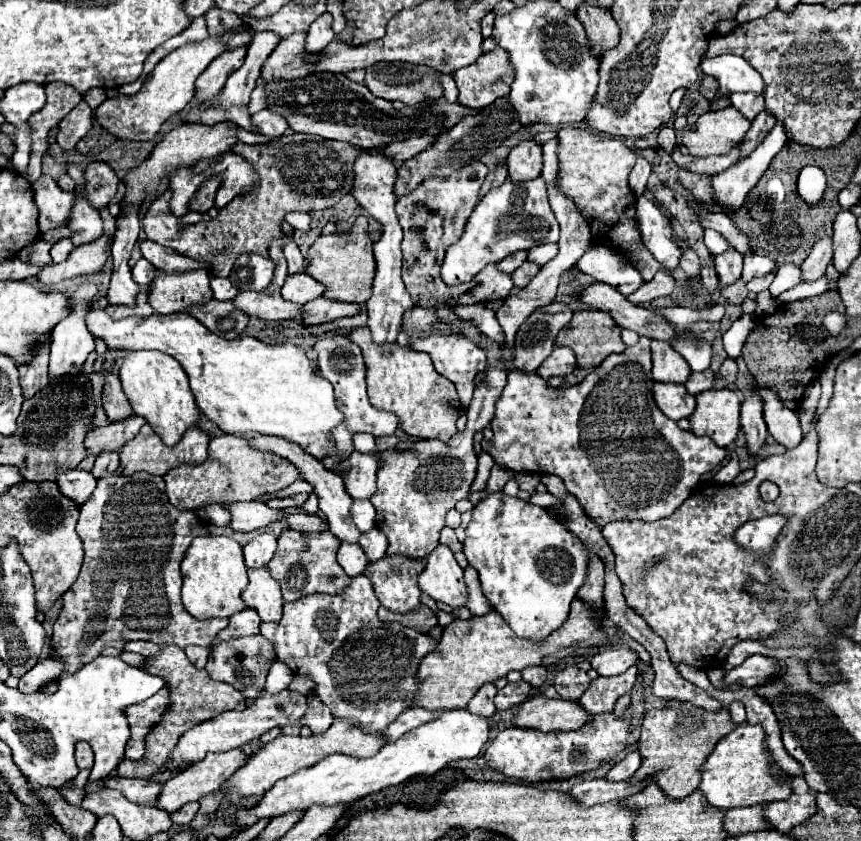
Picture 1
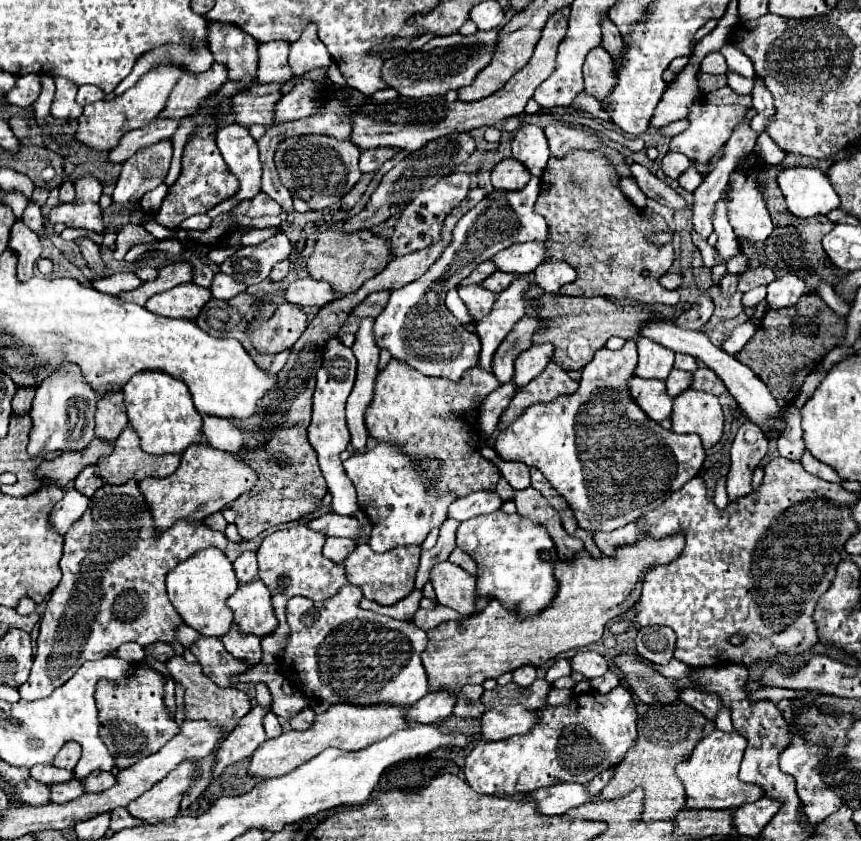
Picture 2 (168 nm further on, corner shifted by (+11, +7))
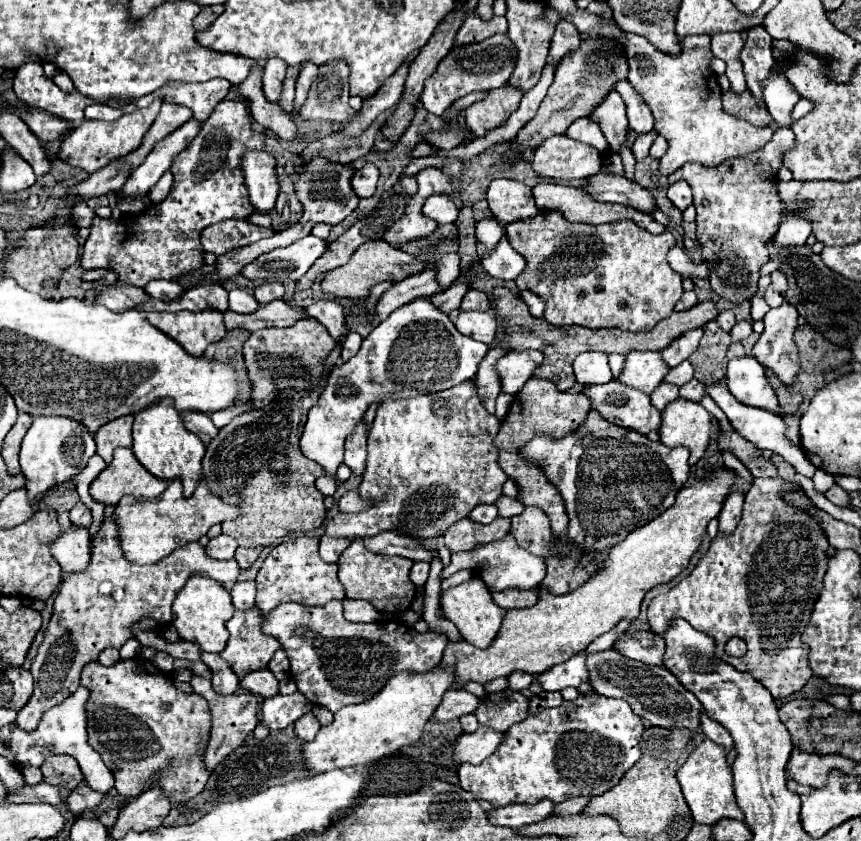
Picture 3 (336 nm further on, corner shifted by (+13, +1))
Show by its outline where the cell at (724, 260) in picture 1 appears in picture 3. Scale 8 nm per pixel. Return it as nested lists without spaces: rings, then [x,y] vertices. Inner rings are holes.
[[[692,328],[688,332],[684,332],[682,336],[674,338],[672,344],[668,348],[664,348],[664,352],[662,352],[664,362],[672,368],[672,366],[680,364],[682,360],[686,360],[698,348],[702,334],[704,334],[704,328]]]

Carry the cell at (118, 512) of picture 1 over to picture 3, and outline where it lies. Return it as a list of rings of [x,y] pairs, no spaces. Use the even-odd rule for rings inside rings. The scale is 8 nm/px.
[[[116,506],[104,508],[102,526],[90,540],[88,568],[82,572],[64,572],[60,592],[54,600],[52,618],[30,666],[30,672],[34,676],[34,694],[32,700],[28,700],[28,704],[18,712],[16,722],[22,728],[36,728],[44,710],[64,702],[64,698],[76,692],[76,688],[80,686],[78,680],[82,668],[90,662],[96,662],[102,650],[120,650],[124,642],[136,638],[138,632],[168,626],[172,622],[172,600],[190,574],[198,572],[204,576],[212,576],[214,580],[222,580],[222,584],[236,582],[240,570],[236,560],[214,560],[206,554],[206,548],[200,546],[200,542],[188,542],[156,564],[132,564],[128,558],[124,558],[114,510]],[[106,580],[124,590],[124,598],[120,602],[112,596],[100,594],[98,586]]]

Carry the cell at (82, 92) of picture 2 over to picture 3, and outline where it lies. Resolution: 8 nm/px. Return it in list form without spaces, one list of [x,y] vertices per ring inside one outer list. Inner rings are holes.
[[[90,104],[90,106],[86,106],[84,114],[86,114],[86,118],[94,118],[94,120],[116,120],[124,112],[120,108],[108,106],[108,104]]]

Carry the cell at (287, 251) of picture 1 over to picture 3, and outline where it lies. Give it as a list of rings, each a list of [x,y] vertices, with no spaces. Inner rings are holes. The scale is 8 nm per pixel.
[[[264,282],[264,284],[260,284],[260,286],[254,290],[256,300],[262,302],[262,304],[264,304],[264,302],[272,302],[272,300],[282,298],[282,294],[284,294],[282,282]]]

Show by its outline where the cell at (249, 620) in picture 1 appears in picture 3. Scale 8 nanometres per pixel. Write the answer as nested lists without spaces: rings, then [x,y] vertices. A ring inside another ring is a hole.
[[[268,668],[244,674],[240,678],[240,686],[250,690],[252,694],[258,694],[258,696],[264,696],[264,698],[278,694],[278,680],[272,676],[272,672]]]

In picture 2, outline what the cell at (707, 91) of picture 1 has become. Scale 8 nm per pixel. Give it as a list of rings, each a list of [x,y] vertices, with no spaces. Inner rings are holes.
[[[698,72],[698,86],[700,86],[700,92],[702,94],[708,94],[712,90],[718,90],[722,86],[726,86],[726,76],[714,76],[714,74],[704,74],[704,72]]]

